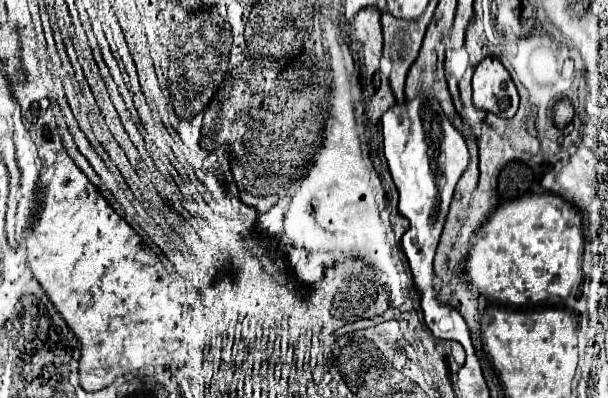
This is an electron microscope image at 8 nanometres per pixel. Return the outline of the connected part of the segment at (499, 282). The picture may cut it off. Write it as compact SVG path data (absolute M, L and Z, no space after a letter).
M524 195L506 205L500 205L488 221L476 231L470 253L466 257L466 273L470 283L486 297L502 303L524 305L538 303L548 297L568 297L582 283L582 217L578 209L560 195Z

